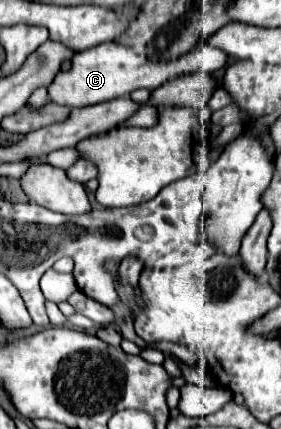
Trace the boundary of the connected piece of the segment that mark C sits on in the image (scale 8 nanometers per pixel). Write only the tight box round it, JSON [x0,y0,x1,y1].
[47,44,227,108]

